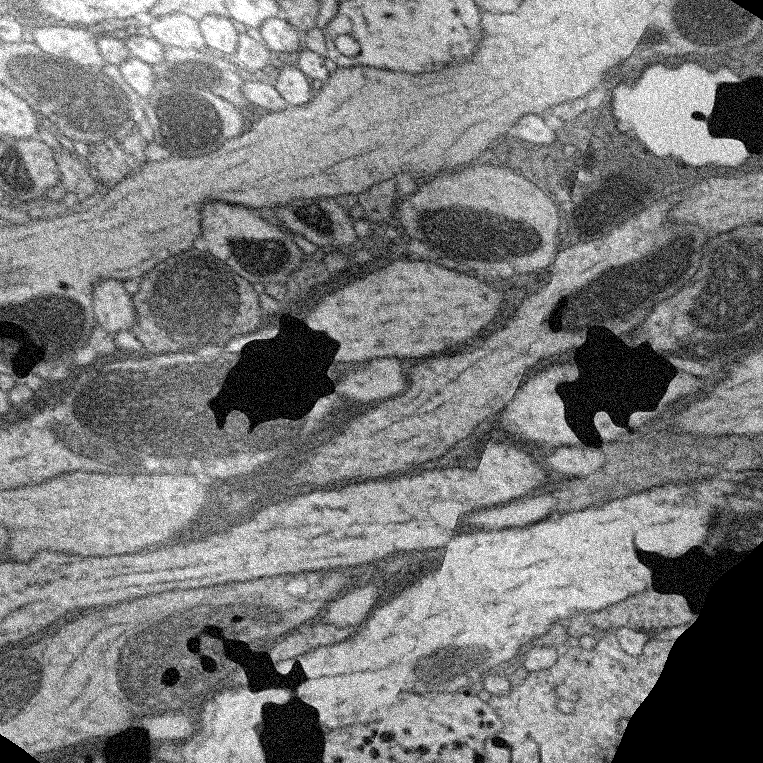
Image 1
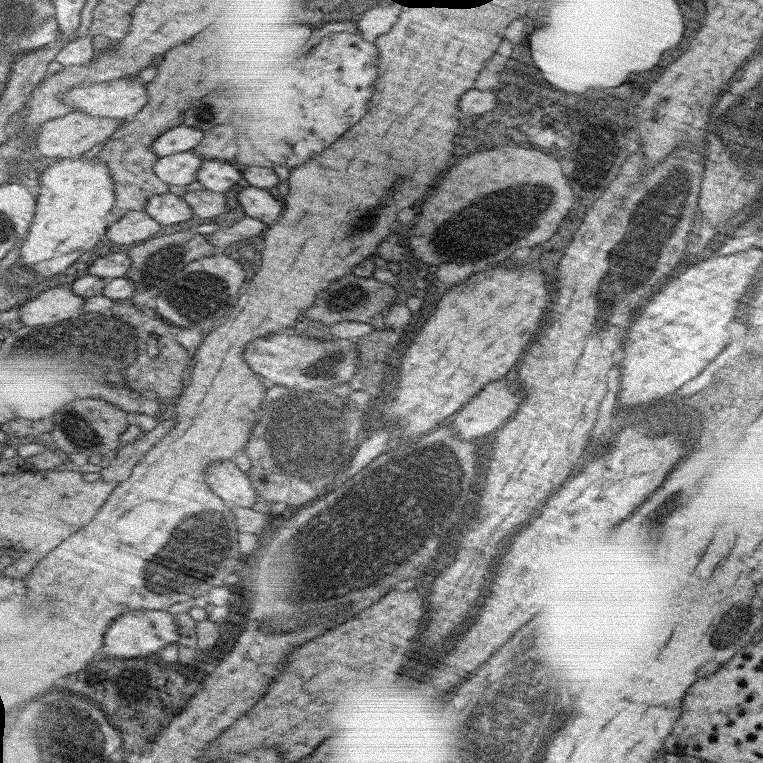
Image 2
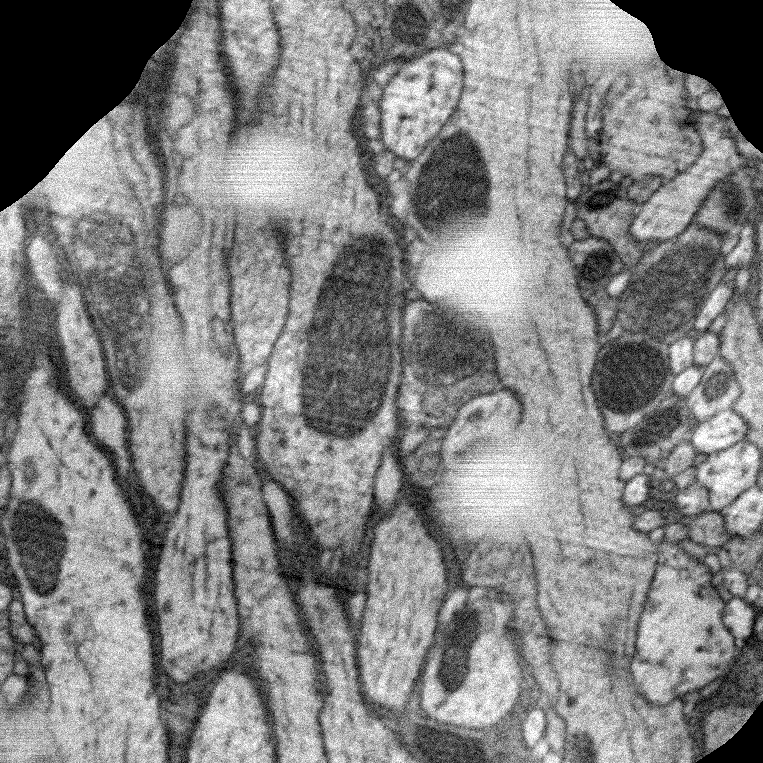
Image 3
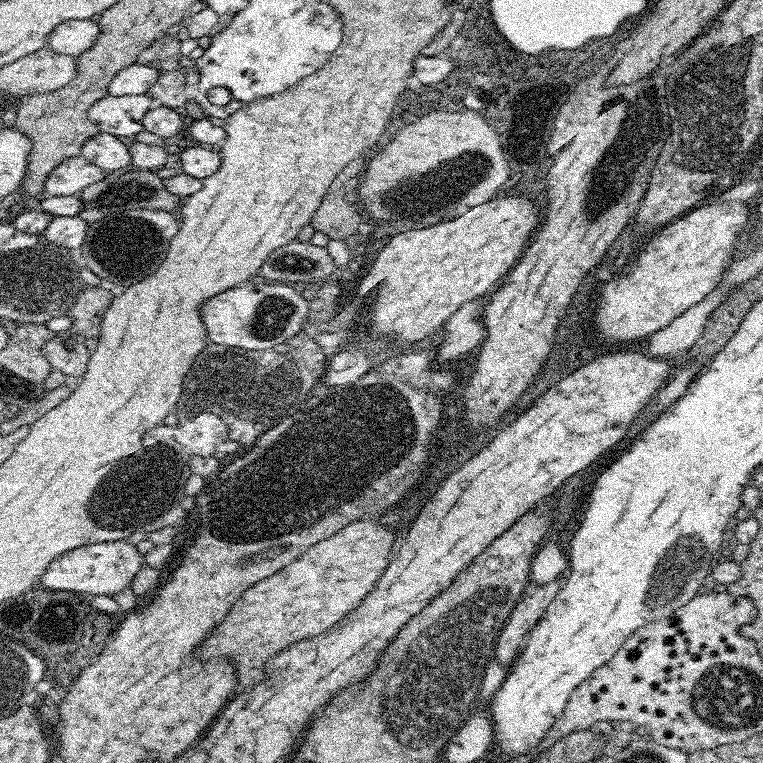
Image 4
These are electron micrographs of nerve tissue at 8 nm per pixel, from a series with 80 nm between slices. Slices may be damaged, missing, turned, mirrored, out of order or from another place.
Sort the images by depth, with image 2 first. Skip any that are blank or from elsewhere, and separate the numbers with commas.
2, 1, 4, 3

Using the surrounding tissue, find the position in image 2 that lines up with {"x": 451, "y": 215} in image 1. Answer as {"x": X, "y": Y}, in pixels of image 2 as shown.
{"x": 468, "y": 220}

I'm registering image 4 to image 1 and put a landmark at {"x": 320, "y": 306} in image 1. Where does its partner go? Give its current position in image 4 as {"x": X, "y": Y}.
{"x": 361, "y": 314}

